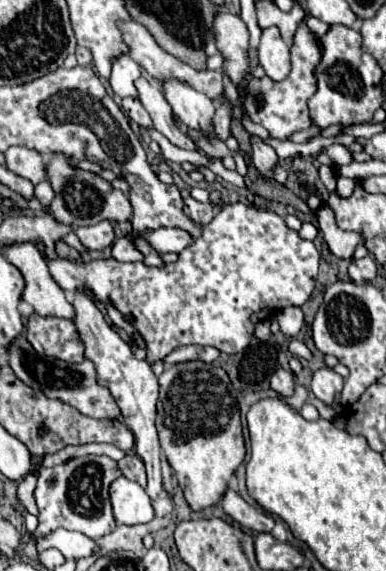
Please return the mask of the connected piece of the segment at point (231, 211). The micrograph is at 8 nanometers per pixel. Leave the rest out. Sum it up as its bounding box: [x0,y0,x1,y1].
[46,203,320,365]

